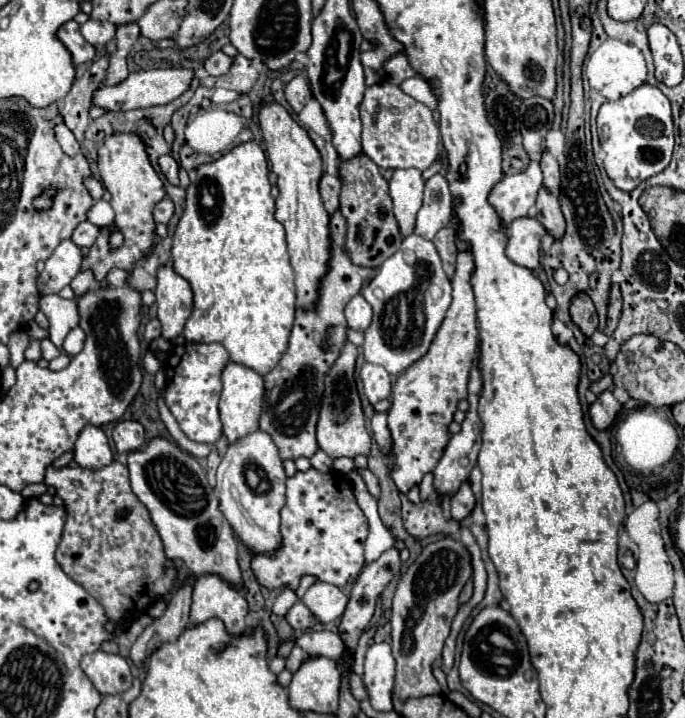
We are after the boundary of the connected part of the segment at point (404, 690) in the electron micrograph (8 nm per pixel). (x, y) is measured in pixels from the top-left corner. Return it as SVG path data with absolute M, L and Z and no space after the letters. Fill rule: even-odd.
M444 537L428 543L416 561L400 577L392 599L392 655L396 659L396 687L394 693L400 701L410 697L440 695L442 689L432 675L432 663L440 657L444 639L450 633L450 623L458 611L458 595L464 583L472 577L470 553L466 547Z

